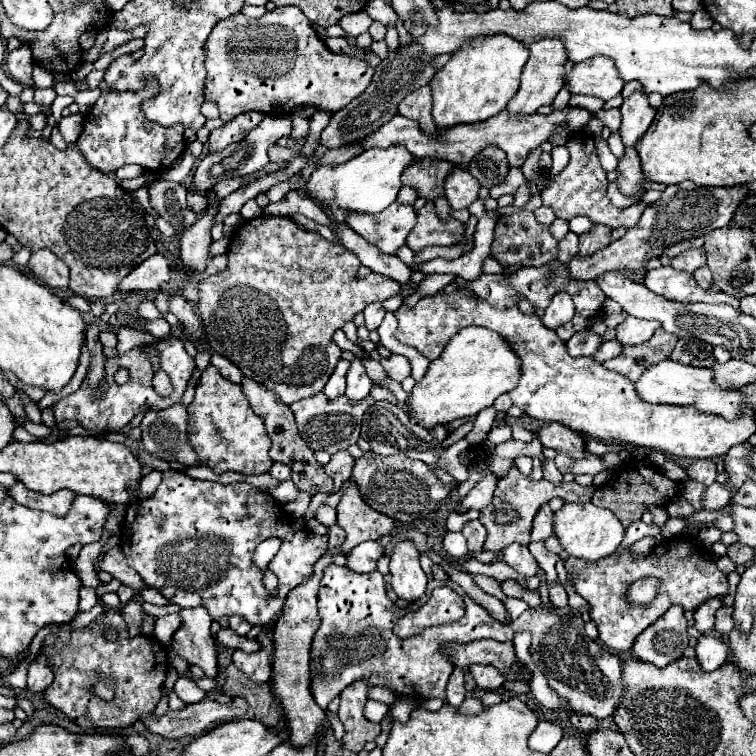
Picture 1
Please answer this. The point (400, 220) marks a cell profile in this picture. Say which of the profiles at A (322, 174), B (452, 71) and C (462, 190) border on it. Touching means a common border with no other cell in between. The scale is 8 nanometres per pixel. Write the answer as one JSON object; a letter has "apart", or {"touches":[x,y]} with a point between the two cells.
{"A":{"touches":[369,213]},"B":"apart","C":"apart"}

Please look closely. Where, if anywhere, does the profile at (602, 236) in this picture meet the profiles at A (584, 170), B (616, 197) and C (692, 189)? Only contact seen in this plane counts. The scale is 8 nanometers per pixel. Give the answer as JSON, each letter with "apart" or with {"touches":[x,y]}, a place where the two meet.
{"A":{"touches":[604,225]},"B":"apart","C":{"touches":[594,251]}}

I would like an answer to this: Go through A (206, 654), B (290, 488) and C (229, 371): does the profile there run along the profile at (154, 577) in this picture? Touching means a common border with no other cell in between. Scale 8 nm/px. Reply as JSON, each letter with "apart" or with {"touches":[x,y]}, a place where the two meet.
{"A":{"touches":[203,607]},"B":{"touches":[275,500]},"C":"apart"}

